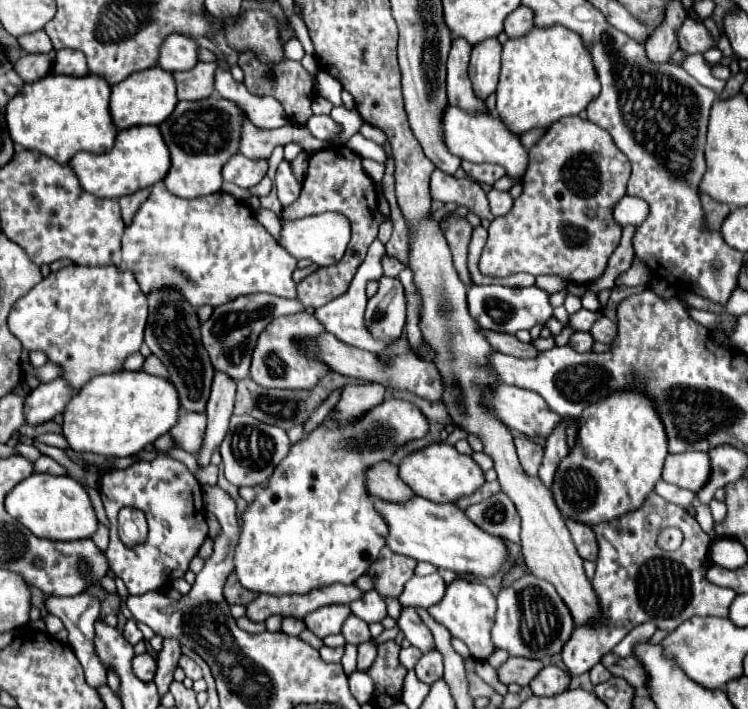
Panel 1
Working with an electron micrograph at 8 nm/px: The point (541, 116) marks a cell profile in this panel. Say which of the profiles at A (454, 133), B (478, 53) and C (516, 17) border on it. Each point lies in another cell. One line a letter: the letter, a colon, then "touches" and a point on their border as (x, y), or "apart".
A: touches (505, 125)
B: touches (500, 68)
C: touches (523, 34)

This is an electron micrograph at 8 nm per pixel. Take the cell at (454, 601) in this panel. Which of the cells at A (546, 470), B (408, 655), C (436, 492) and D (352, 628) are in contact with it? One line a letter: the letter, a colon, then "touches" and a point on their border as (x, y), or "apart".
A: apart
B: apart
C: apart
D: apart

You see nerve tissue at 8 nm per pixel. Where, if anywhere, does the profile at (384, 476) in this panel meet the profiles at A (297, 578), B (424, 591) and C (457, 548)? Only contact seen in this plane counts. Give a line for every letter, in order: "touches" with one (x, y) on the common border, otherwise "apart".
A: touches (365, 474)
B: apart
C: touches (389, 500)

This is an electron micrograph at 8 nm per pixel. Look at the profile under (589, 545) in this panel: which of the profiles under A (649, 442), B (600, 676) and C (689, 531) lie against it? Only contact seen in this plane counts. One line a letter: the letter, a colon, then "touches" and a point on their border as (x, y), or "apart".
A: touches (576, 521)
B: apart
C: touches (596, 541)

